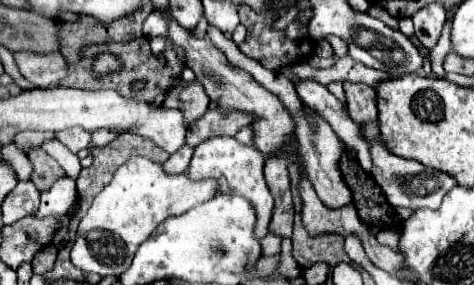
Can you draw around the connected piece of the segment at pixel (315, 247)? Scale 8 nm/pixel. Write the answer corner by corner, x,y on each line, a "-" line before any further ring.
295,212
293,220
293,258
299,262
299,266
307,268
317,262
325,262
329,268
335,264
347,260
347,264
353,264
349,256
343,250
343,236
317,236
309,238
301,224
299,212

